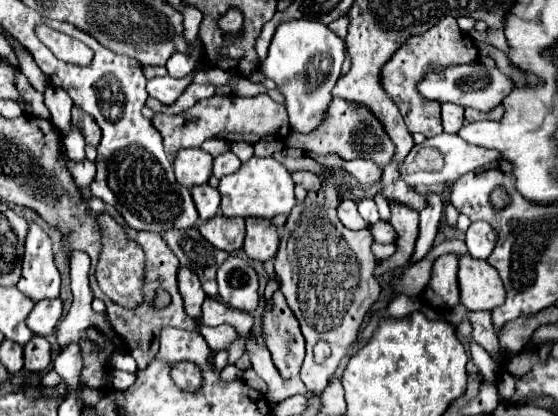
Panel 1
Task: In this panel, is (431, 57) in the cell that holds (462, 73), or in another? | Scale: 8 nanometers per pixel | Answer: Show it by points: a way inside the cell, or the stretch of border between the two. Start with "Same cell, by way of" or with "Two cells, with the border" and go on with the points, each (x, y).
Two cells, with the border (419, 82), (431, 70), (452, 66), (453, 64), (476, 64), (480, 61)

